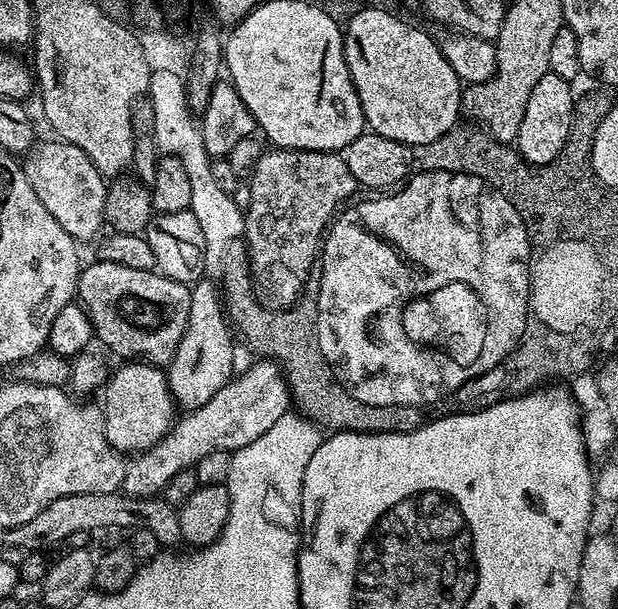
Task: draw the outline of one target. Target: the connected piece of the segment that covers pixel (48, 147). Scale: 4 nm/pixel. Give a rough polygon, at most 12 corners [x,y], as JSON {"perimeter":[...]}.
{"perimeter":[[39,141],[24,169],[75,242],[104,229],[108,182],[76,144]]}

